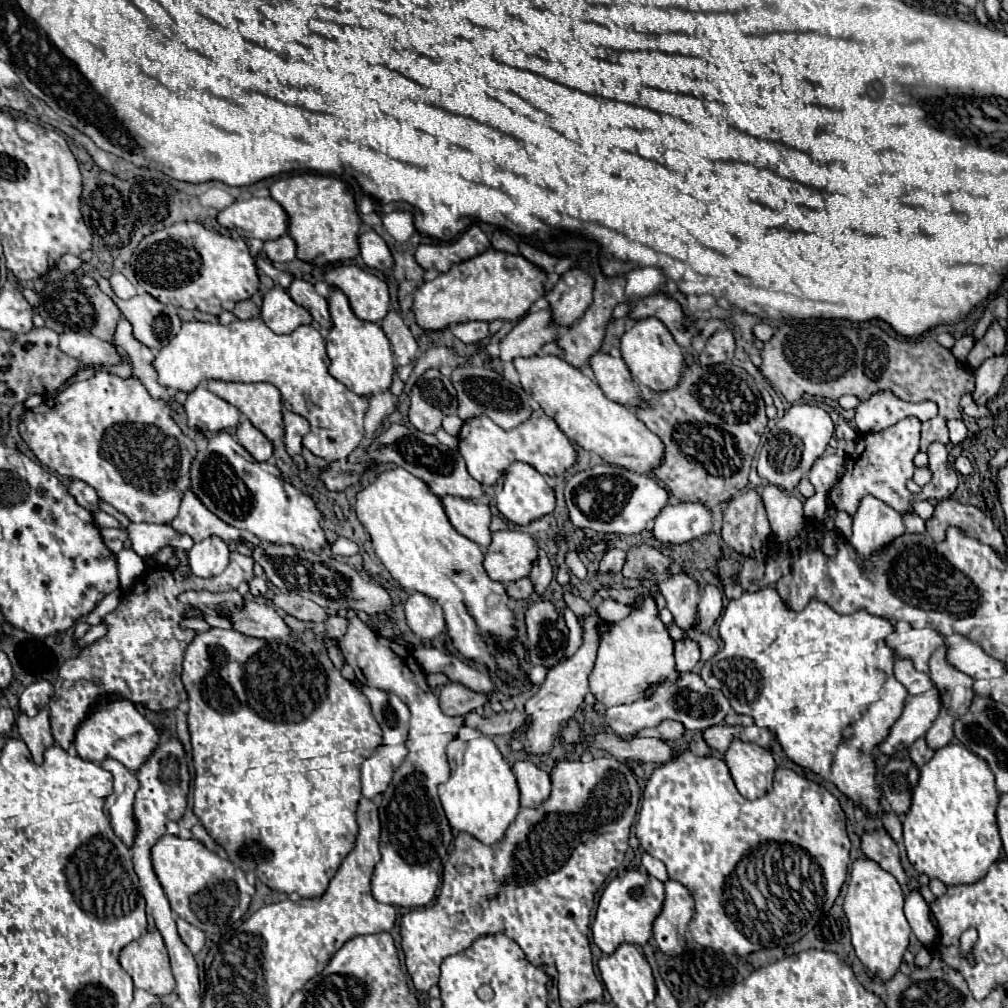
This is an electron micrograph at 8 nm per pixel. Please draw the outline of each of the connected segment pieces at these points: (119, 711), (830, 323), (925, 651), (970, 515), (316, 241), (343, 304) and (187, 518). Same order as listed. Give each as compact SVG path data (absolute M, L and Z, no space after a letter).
M110 696L108 700L98 704L92 710L92 714L80 724L74 744L76 744L78 756L88 762L102 764L106 758L114 758L120 764L124 764L130 772L136 772L158 748L158 742L160 742L160 736L156 728L134 708L132 702L118 696Z
M800 320L792 324L782 324L772 340L764 344L760 356L762 364L758 370L772 384L772 388L782 394L784 400L790 404L798 402L804 394L824 400L838 400L842 394L850 394L858 400L866 400L880 388L890 388L892 394L898 394L898 398L906 402L932 400L932 396L936 398L938 394L964 396L966 392L974 392L974 372L966 366L960 366L954 354L948 348L942 348L934 338L890 338L886 330L870 322L866 322L866 326L850 324L848 320Z
M908 630L904 634L892 632L886 638L886 644L894 650L894 656L912 660L914 668L920 672L928 672L928 660L932 652L942 646L942 636L936 630Z
M952 498L938 502L934 518L926 522L926 530L934 542L942 542L946 538L946 530L954 526L960 528L966 536L976 538L988 544L1000 558L1006 558L1006 544L1000 530L992 524L992 518L986 516L980 508L960 504Z
M296 174L286 176L270 186L270 196L288 214L288 234L296 242L296 256L304 262L318 266L332 264L336 260L356 258L360 216L356 212L352 190L338 178L326 174Z
M330 288L328 306L332 314L332 330L328 332L326 338L328 356L332 360L330 374L358 396L372 398L374 394L386 392L394 378L394 356L392 356L390 340L386 338L384 330L374 322L362 322L350 310L346 296L338 288Z
M186 490L178 516L168 522L170 528L174 528L178 534L188 534L194 542L200 542L208 536L220 536L226 544L230 542L246 542L248 550L254 550L254 544L246 538L242 538L242 532L222 522L218 516L214 516L190 490Z

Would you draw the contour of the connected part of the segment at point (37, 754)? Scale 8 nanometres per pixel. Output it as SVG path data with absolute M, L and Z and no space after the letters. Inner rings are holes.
M46 708L38 710L38 714L34 718L20 714L20 718L16 720L16 726L18 726L20 738L26 742L26 746L32 752L32 760L36 764L40 764L44 750L54 744L54 738L52 738L52 732L50 732L48 710Z

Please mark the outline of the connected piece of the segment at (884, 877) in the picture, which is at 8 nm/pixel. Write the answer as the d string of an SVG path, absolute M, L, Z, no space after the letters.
M858 858L852 864L848 890L844 896L844 912L852 934L852 946L864 968L884 982L898 972L910 940L910 924L906 922L902 906L904 892L890 872L882 870L868 858Z

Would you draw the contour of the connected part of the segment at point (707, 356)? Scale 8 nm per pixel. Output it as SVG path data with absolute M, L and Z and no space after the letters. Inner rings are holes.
M720 330L708 338L708 344L700 352L698 360L702 366L722 364L734 358L734 336L730 330Z

